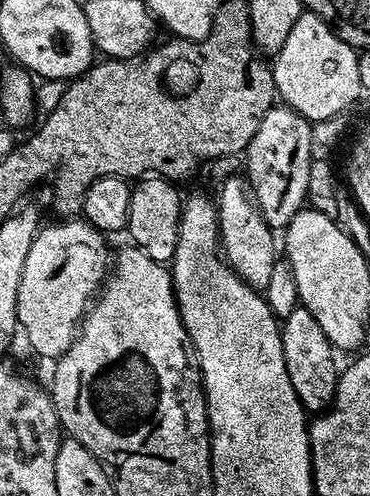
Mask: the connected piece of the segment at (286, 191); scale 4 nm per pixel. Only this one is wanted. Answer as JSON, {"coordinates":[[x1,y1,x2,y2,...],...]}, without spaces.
{"coordinates":[[275,106,264,114,260,122,260,130,252,138,252,142,244,153,246,159,245,179,248,181,249,191,252,199,258,206,267,224,275,230,284,230,292,222,292,218,297,212,301,212,307,203,309,194,309,167,312,166,312,130,311,121,303,118,299,112,285,106]]}

